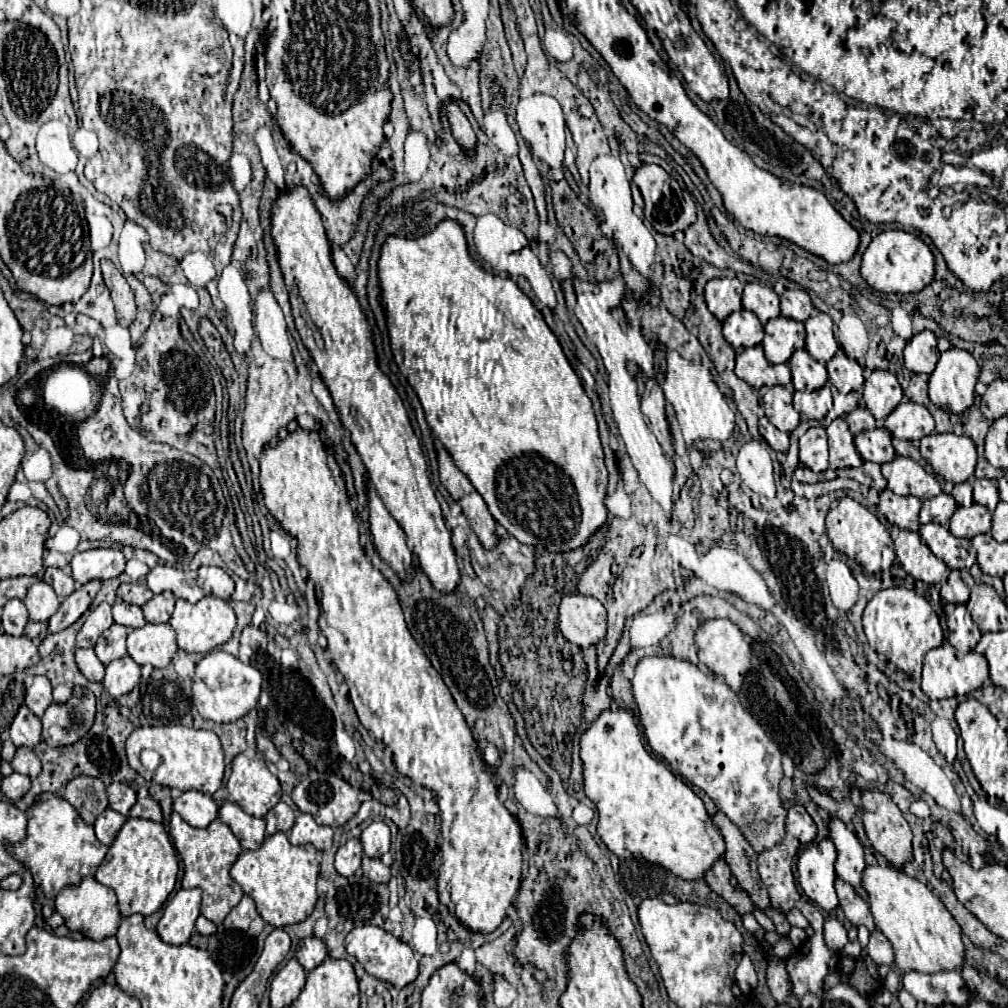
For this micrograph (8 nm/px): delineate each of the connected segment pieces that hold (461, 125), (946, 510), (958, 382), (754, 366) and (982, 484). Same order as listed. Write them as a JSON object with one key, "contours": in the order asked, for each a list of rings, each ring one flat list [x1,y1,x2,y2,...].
{"contours":[[[457,103,447,105,447,117,449,117,449,123,451,123,451,129,453,129,457,143,465,149,473,149,475,147,475,133,473,133,467,117,463,115,463,111,459,109]],[[941,493,933,499,925,499,923,507,921,507,921,523,945,525,951,519,951,515,955,513,955,509,957,509,957,503,947,493]],[[951,347,941,353,929,377,929,399,935,407,949,413,963,413,975,399,979,365,971,353]],[[751,347,745,349,743,353,737,355,737,365,735,365,735,375,749,383,755,389,761,389,763,385,773,387,773,385,791,385,791,369,787,363,775,365,767,361,763,347]],[[975,479,973,481,973,499,979,505,985,505,989,511,995,511,999,503,999,491,997,481,993,479]]]}

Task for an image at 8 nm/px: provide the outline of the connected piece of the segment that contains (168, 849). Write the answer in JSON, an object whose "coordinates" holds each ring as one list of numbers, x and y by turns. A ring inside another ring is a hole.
{"coordinates":[[127,817,113,845,109,847,105,859,97,867,95,879,101,885,115,891,123,917,133,913,151,915,157,909,161,909,161,905,167,901,169,893,173,891,177,871,179,871,177,853,165,827,157,821]]}

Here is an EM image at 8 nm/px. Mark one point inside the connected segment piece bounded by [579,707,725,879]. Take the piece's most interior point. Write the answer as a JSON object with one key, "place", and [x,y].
{"place":[644,809]}

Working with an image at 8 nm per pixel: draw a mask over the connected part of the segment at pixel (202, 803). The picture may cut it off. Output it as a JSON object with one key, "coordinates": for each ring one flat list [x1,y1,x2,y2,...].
{"coordinates":[[185,791,173,801,173,809,183,817,191,827,207,827,217,817,217,805,211,795,199,791]]}

